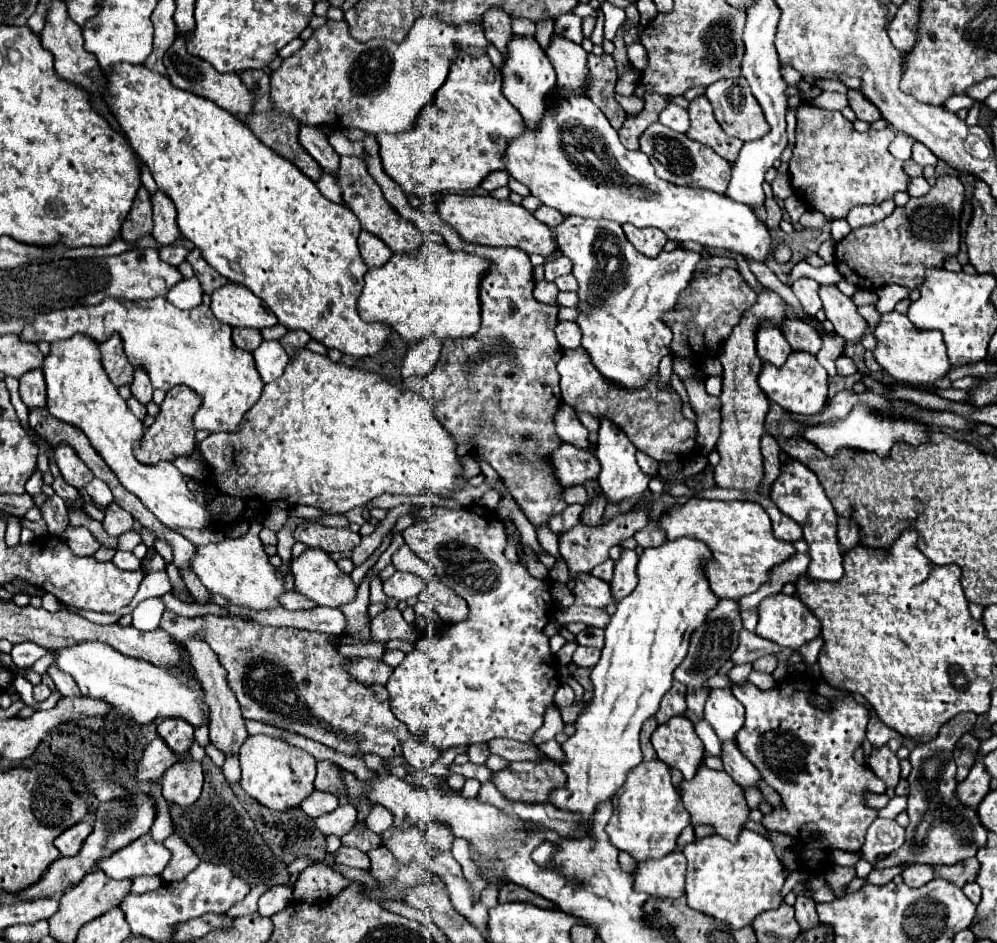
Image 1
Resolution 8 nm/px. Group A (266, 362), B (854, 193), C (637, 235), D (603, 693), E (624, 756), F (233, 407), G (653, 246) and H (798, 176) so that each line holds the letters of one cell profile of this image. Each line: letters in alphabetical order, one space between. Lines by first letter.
A
B H
C G
D E
F

